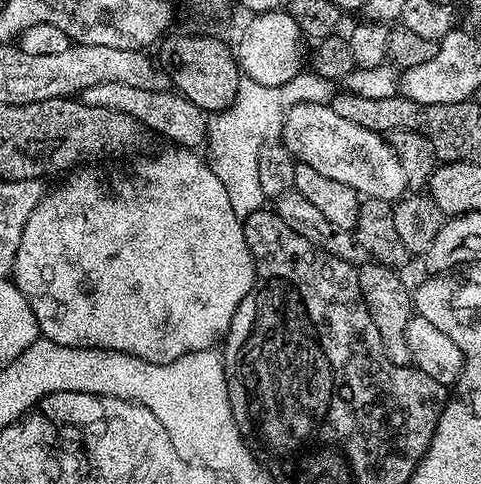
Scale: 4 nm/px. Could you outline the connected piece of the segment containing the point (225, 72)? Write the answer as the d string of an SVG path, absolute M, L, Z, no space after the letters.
M174 34L163 37L162 62L169 81L174 82L183 98L196 104L204 112L217 112L224 106L230 106L236 96L240 71L233 49L230 50L218 38L209 38L206 34Z

